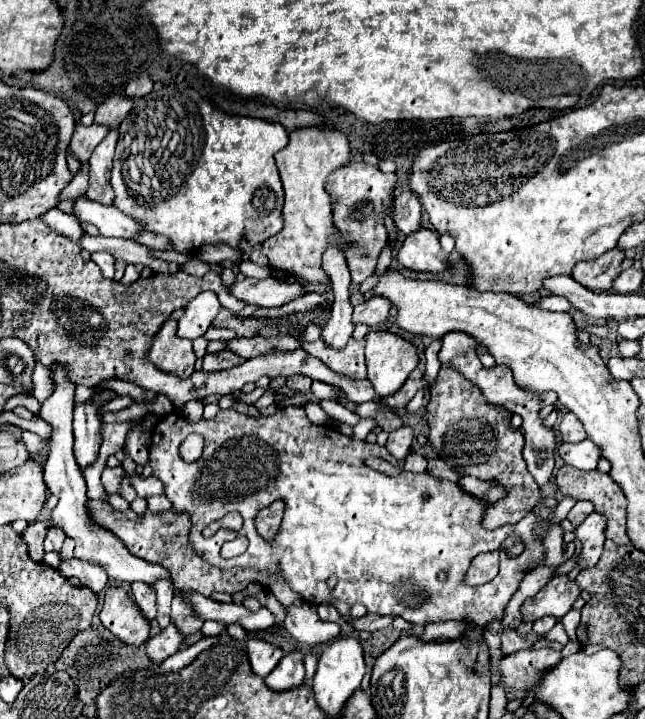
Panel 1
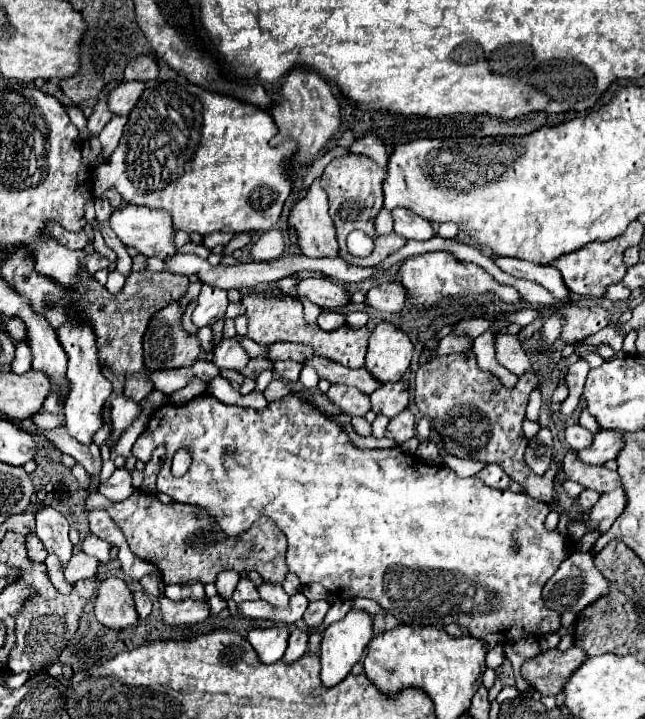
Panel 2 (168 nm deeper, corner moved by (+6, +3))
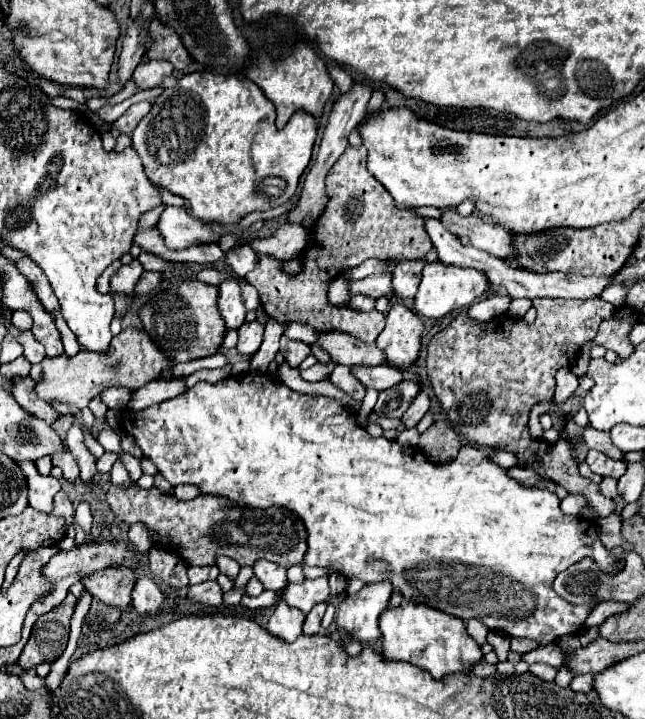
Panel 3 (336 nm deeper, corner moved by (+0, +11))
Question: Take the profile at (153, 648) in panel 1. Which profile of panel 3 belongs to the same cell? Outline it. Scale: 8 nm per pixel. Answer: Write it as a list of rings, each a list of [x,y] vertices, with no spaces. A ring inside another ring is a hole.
[[[205,581],[199,585],[191,585],[187,589],[187,599],[191,603],[201,603],[201,605],[221,605],[223,591],[215,581]]]

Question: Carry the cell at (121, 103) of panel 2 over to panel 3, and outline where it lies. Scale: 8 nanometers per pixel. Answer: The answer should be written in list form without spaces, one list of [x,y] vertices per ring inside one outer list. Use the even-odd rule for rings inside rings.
[[[147,61],[135,69],[133,81],[139,89],[153,89],[153,87],[159,87],[171,75],[171,71],[173,71],[173,65],[165,61]]]

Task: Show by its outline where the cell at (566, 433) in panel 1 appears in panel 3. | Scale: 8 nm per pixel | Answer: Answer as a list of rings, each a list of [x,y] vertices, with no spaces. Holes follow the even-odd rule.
[[[587,425],[587,427],[583,429],[583,441],[587,443],[589,449],[607,453],[607,455],[613,457],[613,459],[623,459],[623,453],[611,443],[609,433],[605,433],[605,431],[597,431],[597,429],[593,429],[591,425]]]

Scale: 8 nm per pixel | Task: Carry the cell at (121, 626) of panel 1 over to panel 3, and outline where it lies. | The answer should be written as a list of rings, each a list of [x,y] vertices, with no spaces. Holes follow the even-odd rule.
[[[111,567],[83,577],[83,585],[93,597],[99,597],[105,605],[117,609],[131,607],[131,593],[135,581],[137,579],[129,567]]]

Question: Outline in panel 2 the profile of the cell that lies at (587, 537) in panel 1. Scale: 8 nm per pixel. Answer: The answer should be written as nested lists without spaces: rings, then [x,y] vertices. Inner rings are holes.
[[[623,487],[603,493],[589,513],[589,521],[587,521],[589,529],[599,529],[601,533],[607,533],[609,527],[615,523],[615,519],[623,513],[625,505],[627,505],[627,497]]]

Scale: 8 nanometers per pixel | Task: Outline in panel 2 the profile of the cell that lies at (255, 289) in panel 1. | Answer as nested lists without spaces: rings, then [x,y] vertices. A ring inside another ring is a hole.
[[[303,279],[297,289],[299,297],[309,297],[323,309],[339,309],[351,303],[351,293],[331,279]]]

